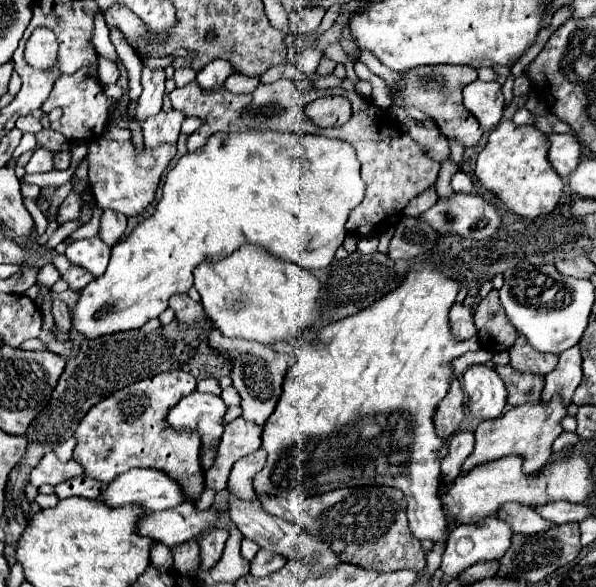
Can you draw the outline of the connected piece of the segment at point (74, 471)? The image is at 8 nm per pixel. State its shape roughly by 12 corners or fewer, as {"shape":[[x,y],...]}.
{"shape":[[47,453],[31,471],[31,485],[57,485],[83,475],[77,461]]}

